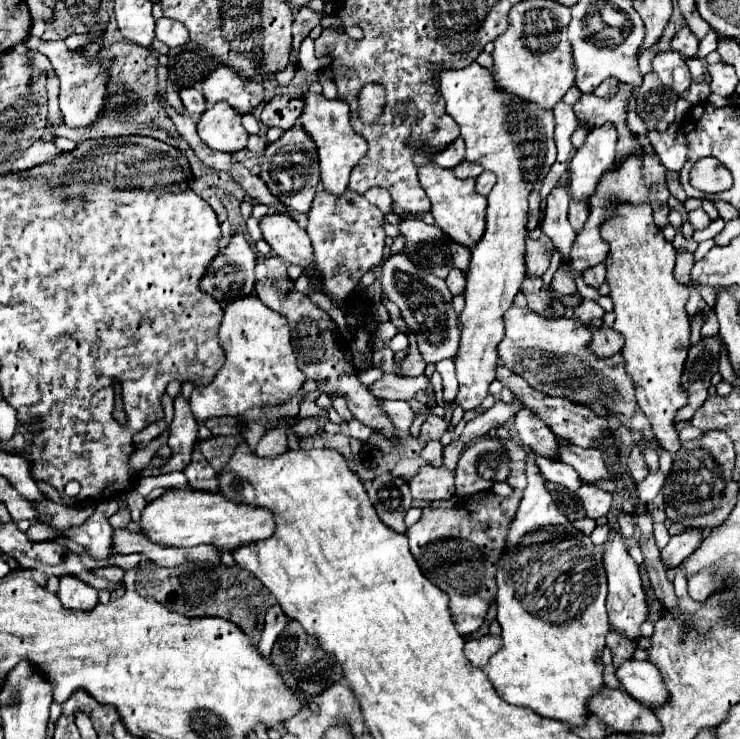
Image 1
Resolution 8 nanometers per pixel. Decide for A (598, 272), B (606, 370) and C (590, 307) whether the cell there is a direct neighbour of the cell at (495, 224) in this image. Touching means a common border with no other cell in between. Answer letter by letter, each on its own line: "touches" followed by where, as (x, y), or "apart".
A: apart
B: touches (504, 332)
C: apart

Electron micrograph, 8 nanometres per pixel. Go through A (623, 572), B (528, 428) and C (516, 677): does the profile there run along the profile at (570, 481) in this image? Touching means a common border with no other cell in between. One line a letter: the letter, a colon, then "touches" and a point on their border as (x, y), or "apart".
A: apart
B: touches (542, 455)
C: touches (539, 471)

